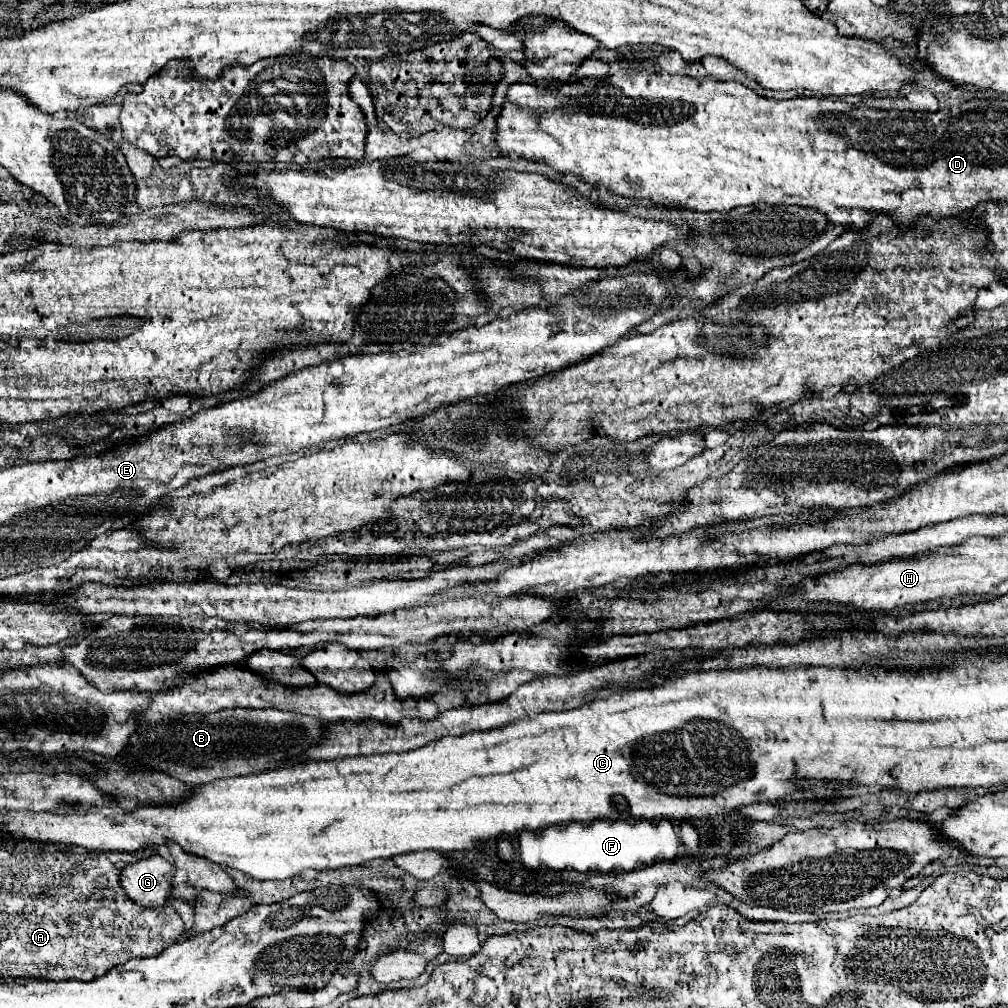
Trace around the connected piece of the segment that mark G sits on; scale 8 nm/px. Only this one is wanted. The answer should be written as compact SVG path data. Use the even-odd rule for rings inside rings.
M154 854L120 870L120 886L132 902L144 908L158 908L166 902L174 872L176 868L168 860Z

